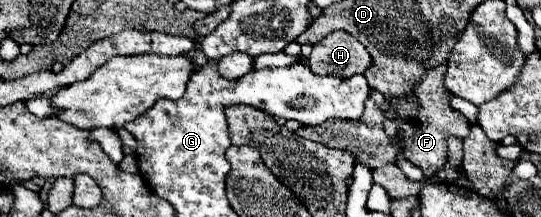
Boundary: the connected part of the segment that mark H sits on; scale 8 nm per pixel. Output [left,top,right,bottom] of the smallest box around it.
[307,30,371,78]

